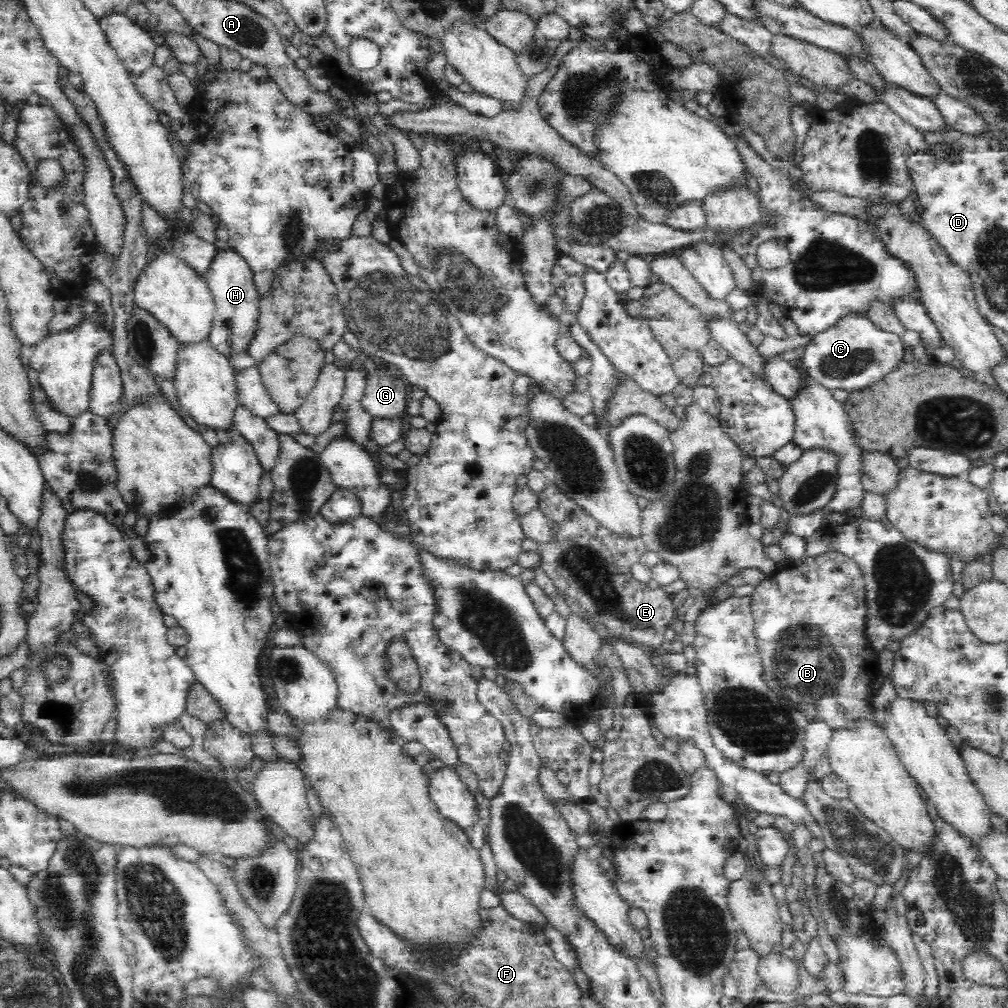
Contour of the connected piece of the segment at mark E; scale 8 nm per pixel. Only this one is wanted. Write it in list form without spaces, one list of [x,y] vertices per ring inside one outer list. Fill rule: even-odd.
[[[550,482],[550,484],[544,486],[537,493],[537,497],[538,508],[548,519],[551,528],[550,542],[546,542],[540,548],[540,566],[541,570],[547,573],[556,590],[574,600],[594,624],[602,624],[614,640],[639,645],[646,651],[663,650],[666,646],[664,641],[666,626],[675,619],[672,615],[674,614],[672,596],[663,593],[660,588],[650,589],[648,586],[643,586],[632,577],[630,567],[638,562],[638,558],[647,551],[640,538],[625,539],[618,537],[618,535],[602,528],[592,519],[586,518],[579,506],[568,498],[555,482]]]

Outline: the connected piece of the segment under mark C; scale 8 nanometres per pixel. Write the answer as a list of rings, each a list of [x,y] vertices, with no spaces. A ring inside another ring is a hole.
[[[864,312],[842,314],[830,328],[812,336],[804,348],[804,367],[808,375],[831,391],[842,388],[849,393],[858,392],[898,372],[898,368],[904,364],[904,343],[901,337],[895,332],[878,328]]]

